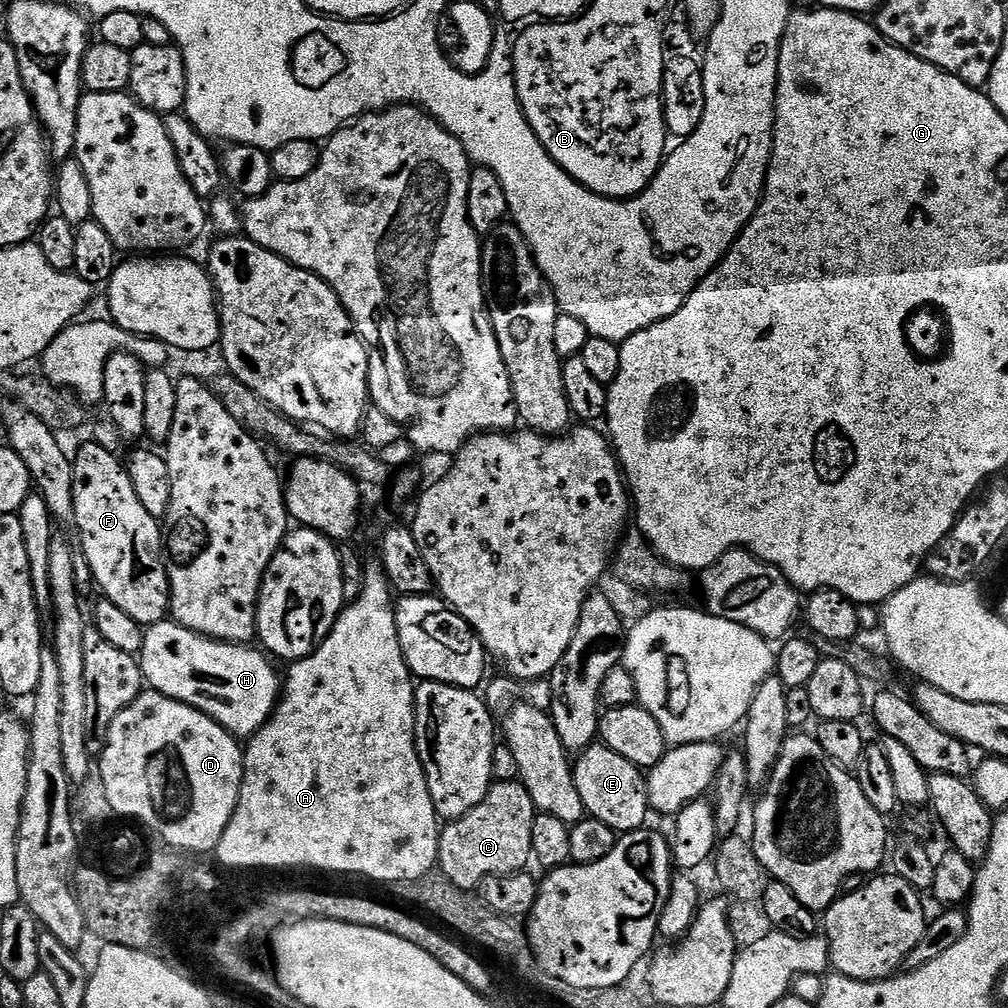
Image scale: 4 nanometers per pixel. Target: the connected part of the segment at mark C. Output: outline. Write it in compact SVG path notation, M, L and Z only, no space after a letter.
M511 780L505 784L496 782L488 789L486 798L474 806L460 820L453 820L443 825L440 834L440 858L438 868L442 875L454 886L465 890L479 889L480 883L488 876L505 876L529 867L533 859L532 831L534 818L538 815L530 794L523 784Z

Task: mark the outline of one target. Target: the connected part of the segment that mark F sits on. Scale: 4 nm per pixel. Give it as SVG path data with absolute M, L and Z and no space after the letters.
M84 444L77 450L76 456L72 460L72 474L74 476L74 518L76 519L75 531L80 532L80 540L78 547L86 554L86 562L90 562L90 570L96 579L96 588L101 592L103 599L108 600L114 606L126 610L126 614L130 614L130 618L134 618L134 622L138 622L141 626L157 624L159 620L165 619L169 615L170 605L172 602L172 591L170 590L170 582L168 581L168 566L166 563L166 544L162 539L162 524L150 514L150 510L146 510L146 506L142 506L142 502L138 498L138 494L134 490L134 486L130 482L130 474L126 467L125 461L120 460L108 448L103 448L100 444Z

